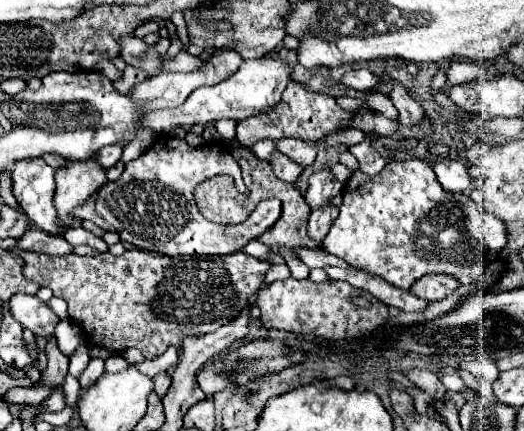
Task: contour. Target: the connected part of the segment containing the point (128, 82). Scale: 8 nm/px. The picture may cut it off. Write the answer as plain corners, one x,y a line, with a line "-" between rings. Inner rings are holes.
127,65
125,71
123,71
123,79
117,81
117,83
113,83
113,85
115,85
115,89
117,89
119,93
129,93
135,85
139,85
139,83
143,83
143,81
147,81
147,79
149,79
149,75
147,75
145,71

